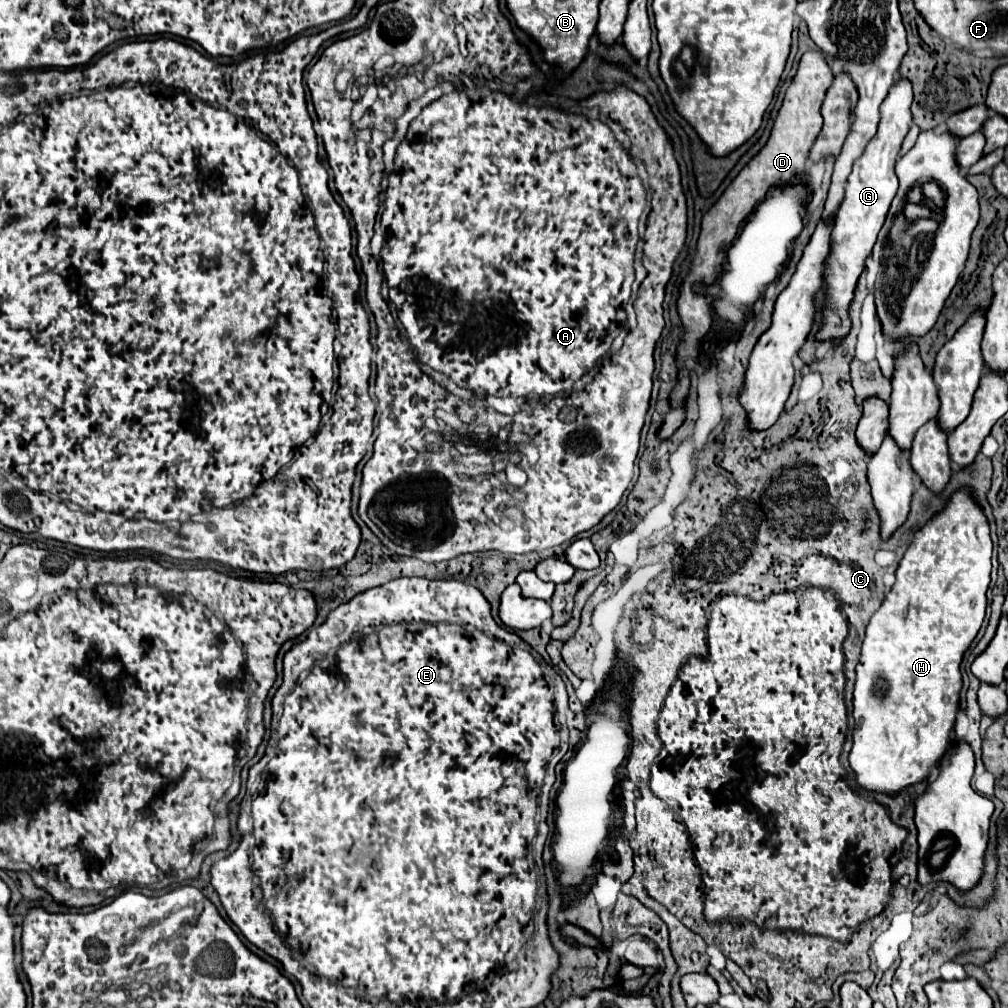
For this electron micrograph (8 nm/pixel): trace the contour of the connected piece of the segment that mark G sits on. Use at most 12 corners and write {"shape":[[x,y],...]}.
{"shape":[[900,77],[878,133],[846,181],[826,269],[824,327],[840,341],[848,305],[896,195],[894,165],[912,125]]}

